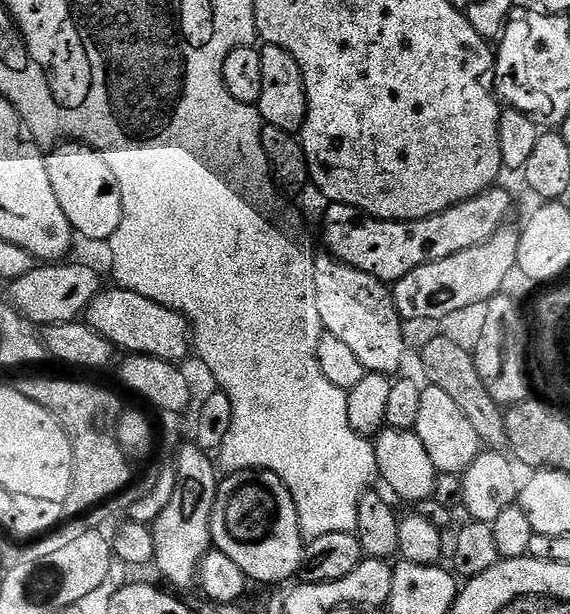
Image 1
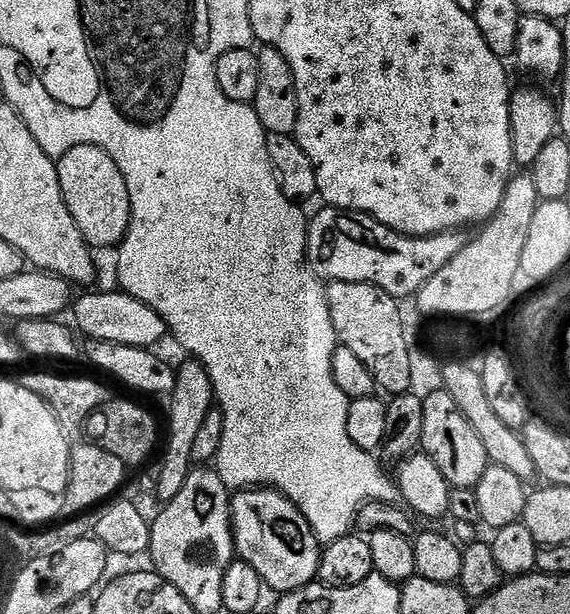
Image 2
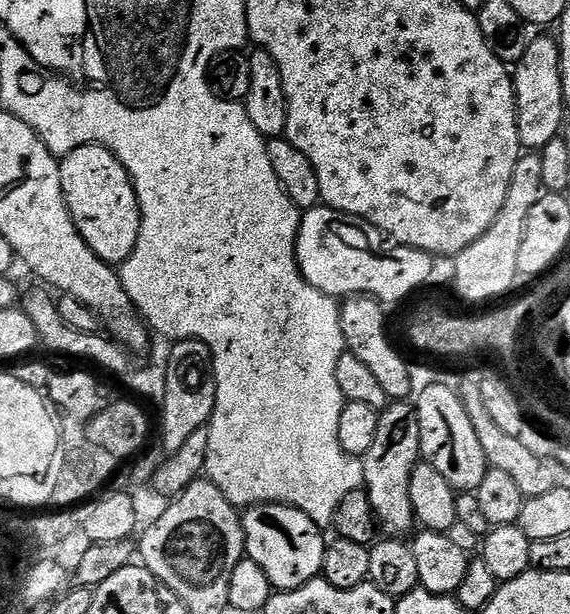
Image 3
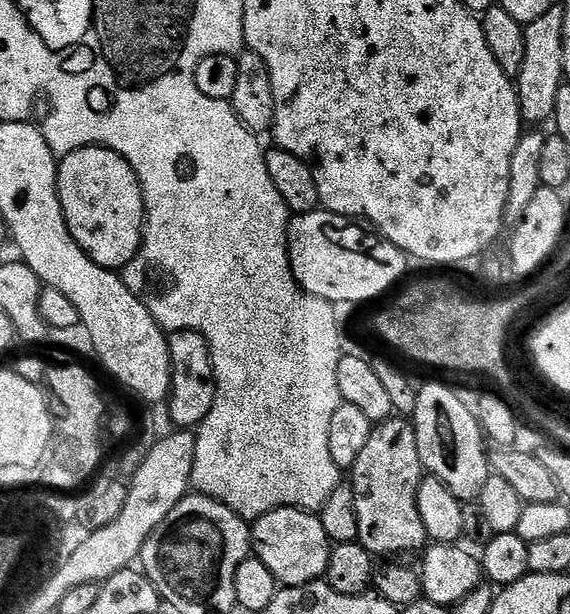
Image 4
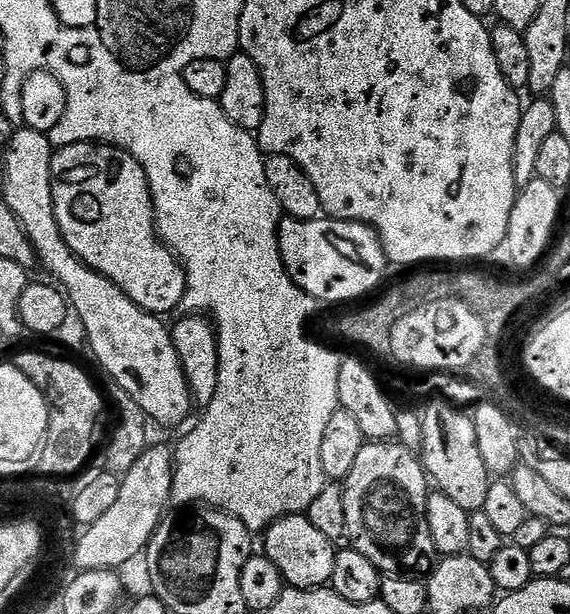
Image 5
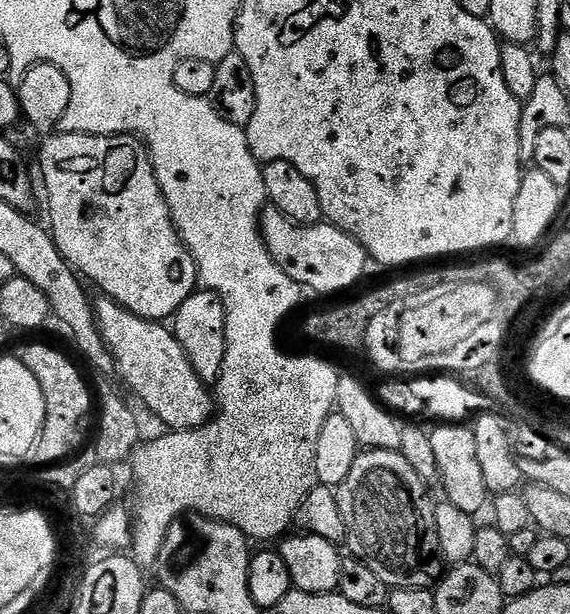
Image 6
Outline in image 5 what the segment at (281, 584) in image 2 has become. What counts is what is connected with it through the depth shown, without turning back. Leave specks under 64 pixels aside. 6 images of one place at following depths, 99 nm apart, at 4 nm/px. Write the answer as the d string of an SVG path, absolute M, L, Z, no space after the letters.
M307 515L284 516L280 520L275 520L263 533L264 548L263 555L278 566L282 574L285 585L289 588L323 588L331 585L334 574L334 558L337 554L337 547L326 538L310 522Z

